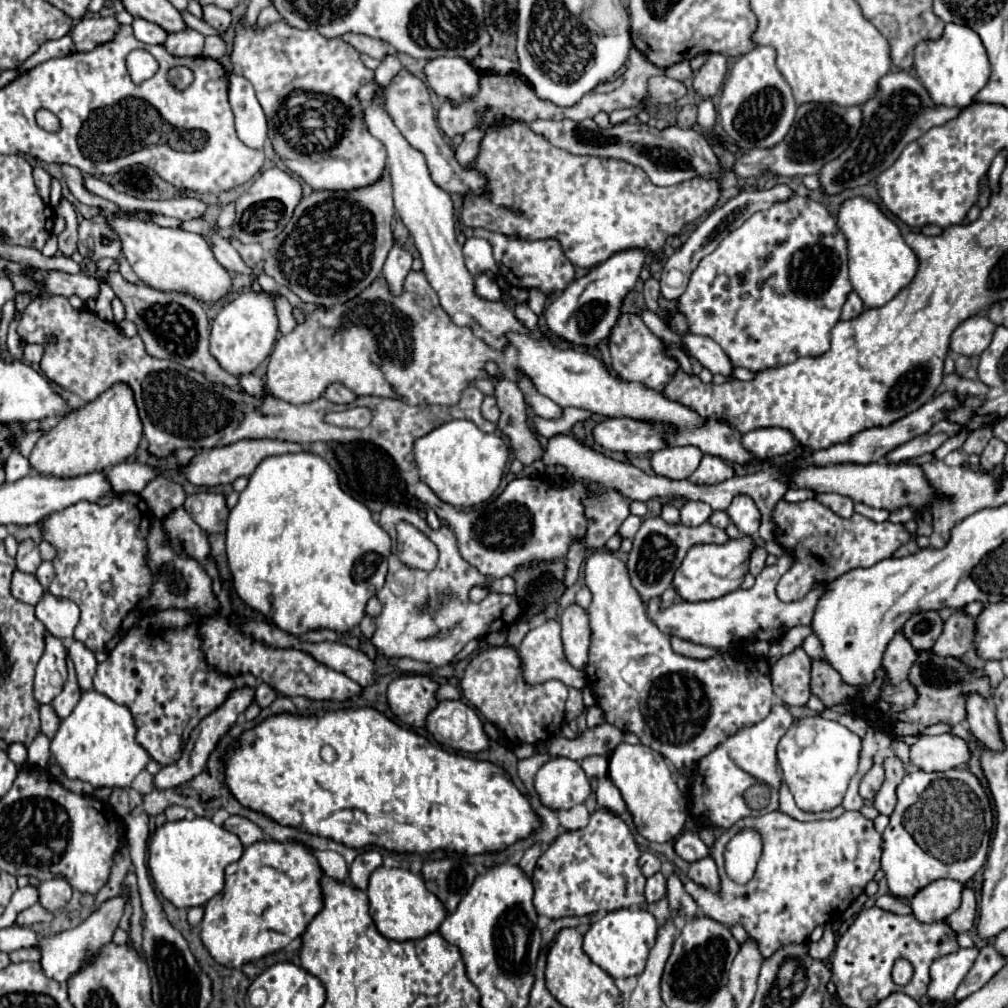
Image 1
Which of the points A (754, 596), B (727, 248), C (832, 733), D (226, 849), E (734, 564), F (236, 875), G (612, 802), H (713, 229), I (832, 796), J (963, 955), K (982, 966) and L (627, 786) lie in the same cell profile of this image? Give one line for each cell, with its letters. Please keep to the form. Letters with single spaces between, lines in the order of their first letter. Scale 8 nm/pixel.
A
B
C I
D
E
F
G
H
J
K
L

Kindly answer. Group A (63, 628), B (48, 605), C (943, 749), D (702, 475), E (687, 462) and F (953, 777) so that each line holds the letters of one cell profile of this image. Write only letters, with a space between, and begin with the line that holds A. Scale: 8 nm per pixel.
A B
C
D
E
F

